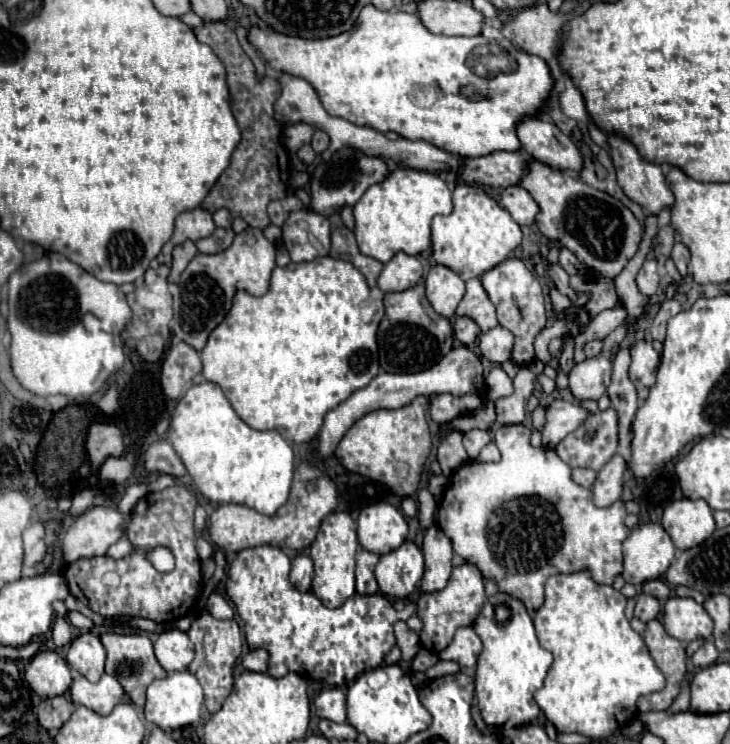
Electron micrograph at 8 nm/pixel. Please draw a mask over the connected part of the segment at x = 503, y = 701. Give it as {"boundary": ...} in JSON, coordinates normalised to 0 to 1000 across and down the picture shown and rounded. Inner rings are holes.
{"boundary":[[[681,796],[678,801],[667,804],[648,844],[662,863],[662,876],[656,879],[651,909],[651,935],[662,970],[678,978],[708,978],[716,973],[730,973],[741,960],[730,933],[744,922],[758,882],[741,871],[727,828],[722,825],[716,809],[700,804],[697,798]],[[681,820],[689,823],[689,831],[684,831]]]}

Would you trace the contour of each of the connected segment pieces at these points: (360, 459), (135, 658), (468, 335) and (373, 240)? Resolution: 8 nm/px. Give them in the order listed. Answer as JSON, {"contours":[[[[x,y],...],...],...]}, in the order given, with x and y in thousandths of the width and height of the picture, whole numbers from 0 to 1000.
{"contours":[[[[568,535],[563,543],[544,551],[514,551],[492,562],[464,594],[459,613],[464,621],[495,640],[538,656],[547,669],[566,667],[574,656],[579,626],[590,610],[590,581],[585,570],[585,538]]],[[[144,849],[138,852],[138,863],[147,871],[147,890],[144,890],[144,903],[158,909],[166,922],[171,925],[177,941],[185,949],[199,949],[199,927],[201,922],[215,914],[226,911],[229,903],[223,903],[221,892],[215,890],[210,879],[210,866],[201,849]]],[[[626,425],[621,444],[623,444],[623,454],[637,465],[648,465],[651,457],[656,454],[656,449],[659,449],[651,430],[645,430],[640,425]]],[[[544,226],[527,245],[508,250],[484,277],[492,336],[525,355],[544,339],[577,341],[590,331],[590,293],[596,288],[618,288],[618,282],[618,255],[599,234]]]]}

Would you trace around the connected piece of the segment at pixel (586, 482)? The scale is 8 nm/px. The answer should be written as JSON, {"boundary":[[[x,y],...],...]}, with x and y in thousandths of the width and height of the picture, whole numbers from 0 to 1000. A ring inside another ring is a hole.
{"boundary":[[[788,629],[785,632],[785,645],[801,656],[810,656],[812,648],[818,642],[818,634],[810,632],[810,629]]]}

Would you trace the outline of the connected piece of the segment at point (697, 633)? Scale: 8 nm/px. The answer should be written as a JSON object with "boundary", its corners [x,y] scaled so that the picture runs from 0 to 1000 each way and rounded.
{"boundary":[[[919,801],[908,815],[908,841],[916,855],[947,863],[977,852],[977,833],[949,804]]]}

